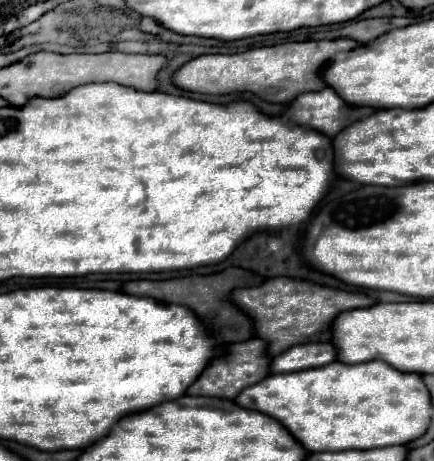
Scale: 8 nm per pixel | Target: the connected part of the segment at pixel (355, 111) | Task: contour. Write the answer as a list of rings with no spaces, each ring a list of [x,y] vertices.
[[[328,86],[320,92],[300,94],[286,112],[286,118],[316,128],[318,132],[326,132],[326,136],[334,138],[338,136],[338,132],[342,132],[342,128],[348,128],[348,124],[364,120],[370,112],[376,110],[370,106],[348,104],[338,96],[334,88]]]

